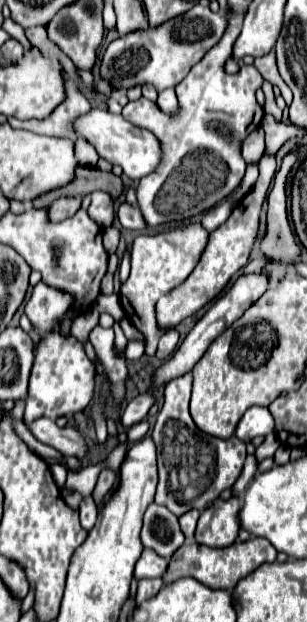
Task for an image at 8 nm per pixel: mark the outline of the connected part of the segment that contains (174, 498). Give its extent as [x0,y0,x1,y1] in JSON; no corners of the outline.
[151,375,245,517]

